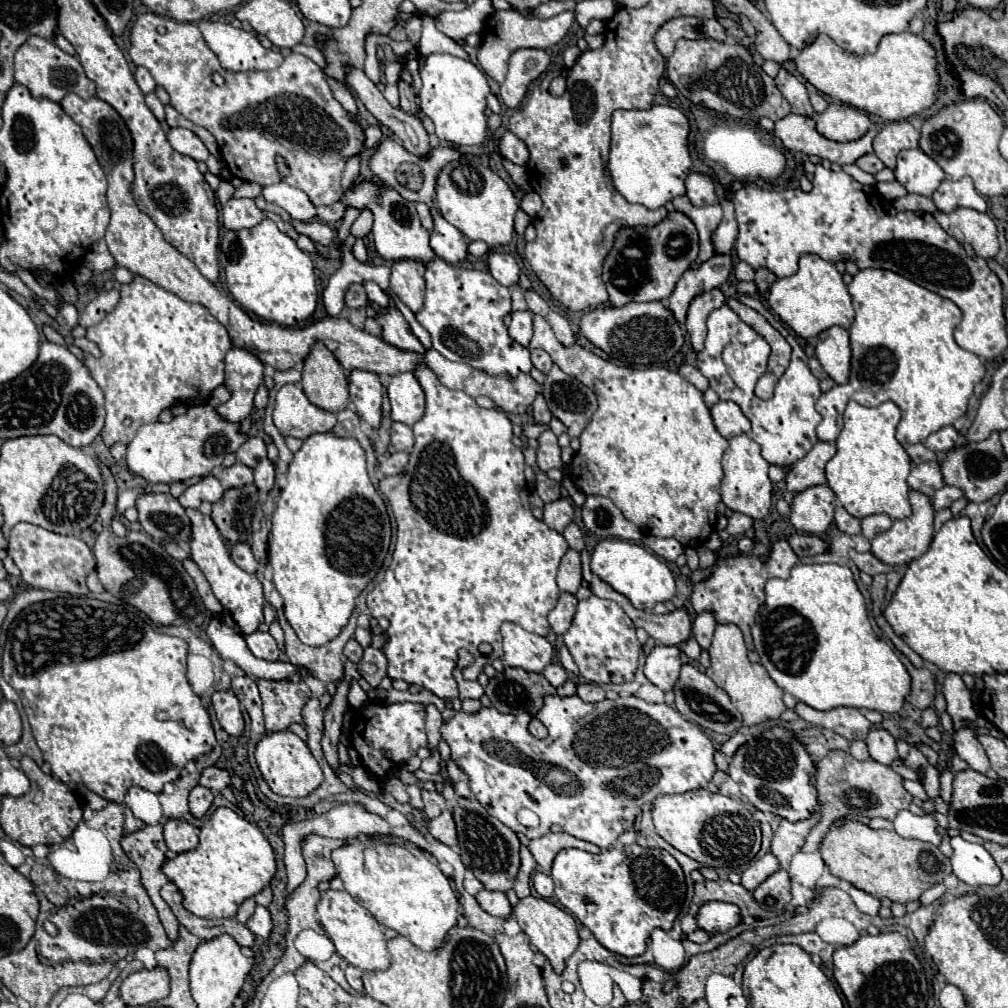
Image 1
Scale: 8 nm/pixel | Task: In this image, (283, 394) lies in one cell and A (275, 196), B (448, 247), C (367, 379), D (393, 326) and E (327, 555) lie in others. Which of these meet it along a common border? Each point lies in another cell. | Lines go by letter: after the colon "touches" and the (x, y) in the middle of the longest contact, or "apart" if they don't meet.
A: apart
B: apart
C: apart
D: apart
E: touches (316, 433)

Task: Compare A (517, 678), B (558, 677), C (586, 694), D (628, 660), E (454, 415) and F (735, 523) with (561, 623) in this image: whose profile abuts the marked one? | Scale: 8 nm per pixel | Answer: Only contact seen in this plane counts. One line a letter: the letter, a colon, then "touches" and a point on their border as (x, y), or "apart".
A: apart
B: apart
C: apart
D: touches (572, 619)
E: touches (551, 609)
F: apart

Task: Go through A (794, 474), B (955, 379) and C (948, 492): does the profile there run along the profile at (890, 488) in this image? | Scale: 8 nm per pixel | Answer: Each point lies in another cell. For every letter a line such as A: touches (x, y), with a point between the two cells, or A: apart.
A: touches (829, 459)
B: touches (874, 405)
C: apart

